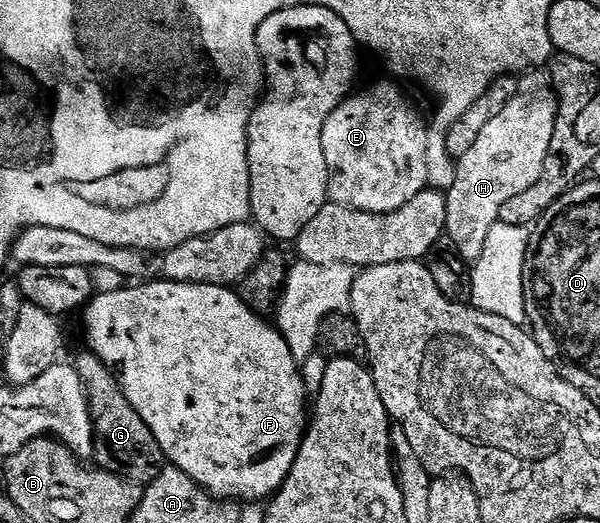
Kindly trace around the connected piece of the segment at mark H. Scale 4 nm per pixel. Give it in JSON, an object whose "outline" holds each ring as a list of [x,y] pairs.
{"outline":[[[524,81],[520,90],[485,123],[480,134],[472,141],[472,146],[455,162],[456,174],[454,183],[446,190],[448,202],[444,205],[444,229],[448,232],[447,244],[458,259],[474,263],[482,255],[482,247],[486,247],[486,235],[490,235],[490,227],[494,227],[500,218],[502,207],[514,195],[522,195],[522,191],[534,187],[549,164],[548,153],[553,152],[552,136],[558,127],[558,102],[550,88],[549,82]]]}

